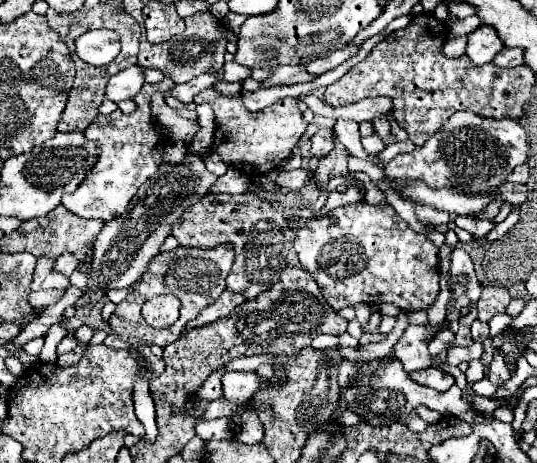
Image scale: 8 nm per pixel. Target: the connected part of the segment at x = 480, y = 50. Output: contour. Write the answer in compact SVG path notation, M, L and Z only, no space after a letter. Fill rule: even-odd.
M482 24L472 34L468 34L466 54L476 66L488 64L502 48L504 48L504 44L492 26Z

